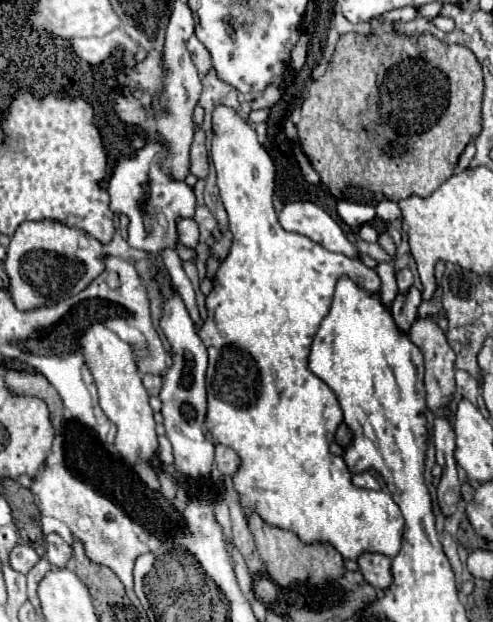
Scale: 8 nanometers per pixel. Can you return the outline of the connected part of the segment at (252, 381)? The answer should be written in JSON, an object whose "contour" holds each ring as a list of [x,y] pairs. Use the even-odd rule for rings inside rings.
{"contour":[[[218,107],[212,115],[212,127],[214,127],[214,141],[212,141],[212,163],[216,167],[216,175],[218,175],[218,189],[220,189],[220,197],[224,201],[224,207],[228,211],[228,219],[230,219],[230,231],[234,235],[230,251],[226,255],[226,259],[222,261],[222,265],[216,271],[214,277],[214,287],[210,291],[210,295],[206,297],[206,321],[202,323],[202,327],[198,329],[200,339],[204,341],[206,349],[208,349],[208,373],[206,373],[206,389],[208,389],[208,415],[206,415],[206,437],[212,443],[222,443],[232,447],[240,459],[242,459],[242,467],[238,469],[238,473],[234,475],[234,487],[240,493],[240,503],[244,509],[254,509],[258,511],[258,515],[274,525],[274,527],[282,527],[282,529],[290,529],[294,531],[302,541],[310,543],[310,541],[330,541],[344,559],[356,559],[362,551],[376,551],[388,557],[394,557],[400,551],[400,539],[402,539],[402,527],[404,527],[404,519],[402,513],[398,509],[398,505],[392,501],[390,493],[386,490],[370,490],[358,489],[352,485],[352,475],[344,463],[342,457],[336,457],[330,453],[330,443],[334,439],[334,429],[342,423],[342,409],[338,405],[336,395],[332,393],[332,389],[324,383],[318,381],[318,377],[314,373],[308,371],[308,351],[310,351],[310,343],[314,333],[318,331],[322,319],[328,315],[330,303],[332,303],[332,295],[334,295],[334,287],[336,281],[344,275],[344,273],[366,273],[366,287],[368,291],[380,291],[380,279],[376,275],[374,269],[366,267],[360,259],[352,259],[346,257],[342,253],[332,253],[328,249],[324,249],[322,245],[314,243],[312,239],[298,235],[298,233],[290,233],[286,229],[282,229],[282,225],[276,219],[276,211],[272,205],[272,193],[274,193],[274,177],[276,177],[276,169],[274,163],[270,159],[270,155],[266,153],[266,149],[258,143],[256,139],[256,131],[244,121],[240,119],[232,109],[228,107]],[[276,377],[282,377],[282,387],[276,383]]]}

